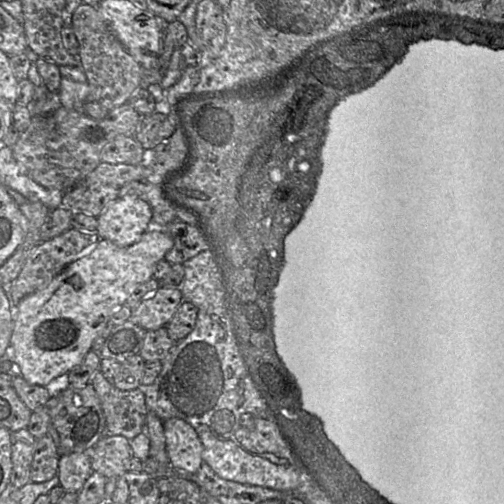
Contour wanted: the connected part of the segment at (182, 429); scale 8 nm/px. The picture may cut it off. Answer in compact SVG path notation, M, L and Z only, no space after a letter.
M180 418L163 421L170 466L178 473L194 476L204 462L203 445L197 432Z

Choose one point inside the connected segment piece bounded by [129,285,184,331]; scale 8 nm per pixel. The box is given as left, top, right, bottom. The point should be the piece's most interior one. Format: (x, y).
(156, 310)

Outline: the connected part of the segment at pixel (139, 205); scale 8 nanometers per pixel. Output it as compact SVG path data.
M119 196L106 206L97 222L100 239L130 246L152 226L152 209L144 197Z

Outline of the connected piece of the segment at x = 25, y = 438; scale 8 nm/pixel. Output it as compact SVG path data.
M27 428L11 433L12 473L9 487L20 489L31 482L30 472L36 441Z

